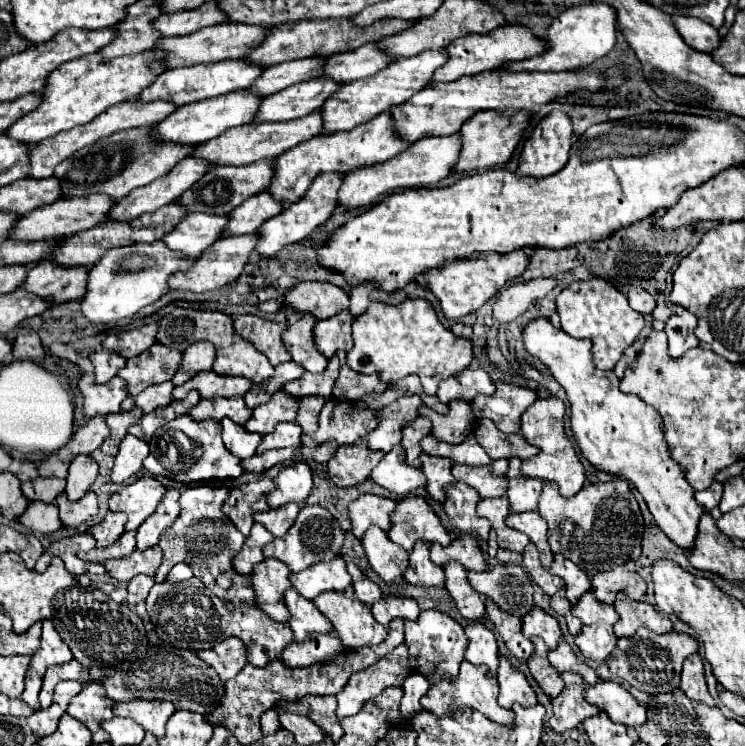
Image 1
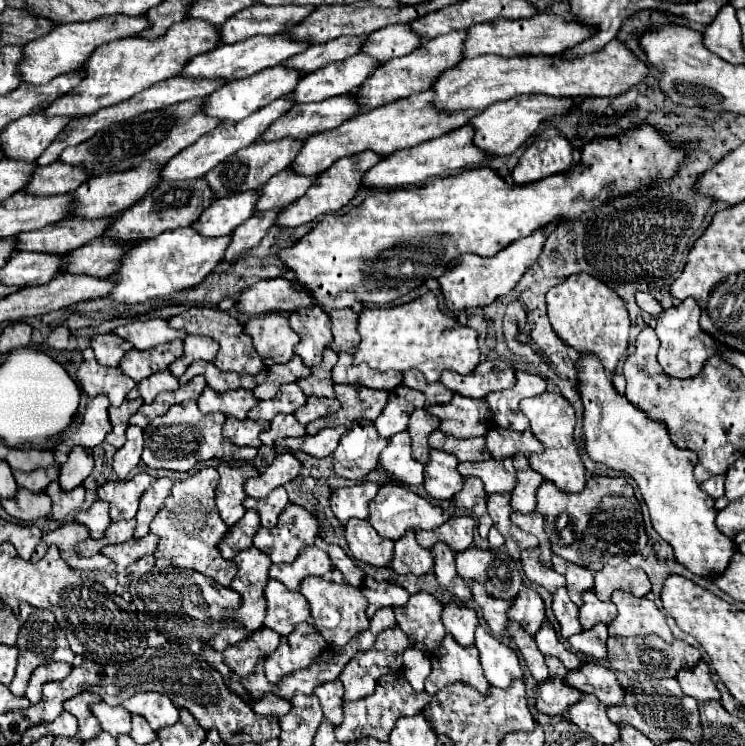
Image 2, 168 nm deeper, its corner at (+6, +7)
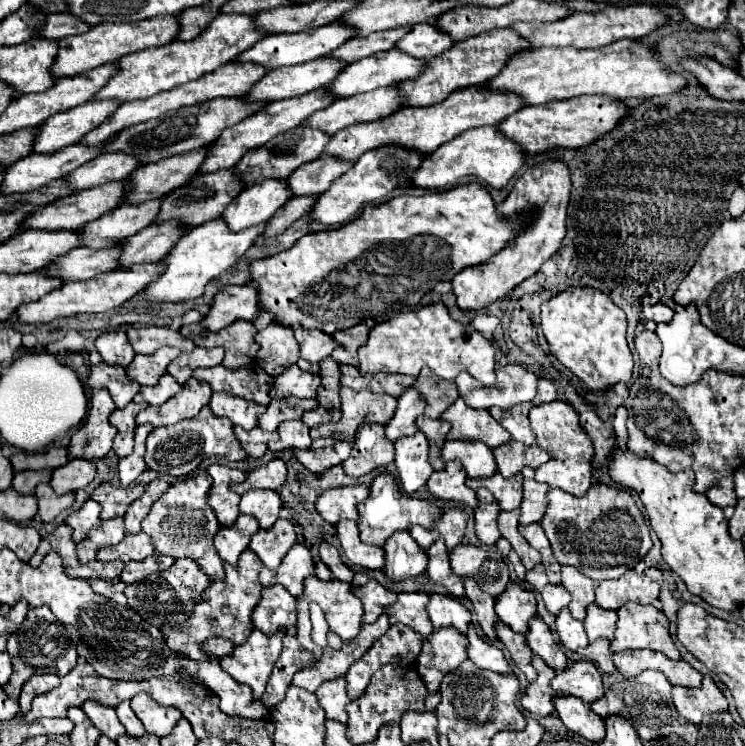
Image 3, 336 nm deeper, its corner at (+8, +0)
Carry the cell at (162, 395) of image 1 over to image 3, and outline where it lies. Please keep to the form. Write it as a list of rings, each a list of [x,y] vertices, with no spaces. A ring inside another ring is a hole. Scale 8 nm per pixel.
[[[165,373],[163,377],[159,377],[157,385],[141,387],[139,393],[149,405],[163,405],[167,399],[171,399],[179,391],[181,391],[181,385],[169,373]]]

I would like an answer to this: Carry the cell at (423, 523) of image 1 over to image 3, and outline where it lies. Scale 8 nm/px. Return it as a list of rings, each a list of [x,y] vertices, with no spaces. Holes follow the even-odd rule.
[[[387,473],[379,475],[373,485],[369,497],[359,505],[359,531],[361,531],[361,541],[367,545],[379,545],[383,547],[387,539],[397,533],[397,531],[407,531],[413,525],[421,525],[425,529],[433,529],[441,519],[441,509],[429,501],[419,501],[411,497],[403,497],[399,491],[399,485],[395,479]]]

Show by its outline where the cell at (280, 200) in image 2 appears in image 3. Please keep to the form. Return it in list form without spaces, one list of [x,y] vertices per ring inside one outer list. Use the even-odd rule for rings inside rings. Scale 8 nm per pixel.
[[[321,155],[315,161],[295,169],[287,177],[287,185],[293,197],[321,195],[347,169],[351,169],[351,163],[343,163],[343,159],[327,159],[327,155]]]

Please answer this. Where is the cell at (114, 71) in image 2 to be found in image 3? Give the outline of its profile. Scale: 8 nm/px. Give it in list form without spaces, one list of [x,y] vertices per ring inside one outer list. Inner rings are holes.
[[[217,15],[207,29],[191,39],[191,41],[173,41],[169,45],[161,47],[149,47],[143,51],[135,51],[131,55],[123,55],[117,61],[117,73],[107,81],[107,85],[97,91],[91,99],[93,101],[117,101],[117,103],[127,103],[135,99],[147,99],[153,97],[161,91],[173,89],[177,85],[183,85],[187,81],[199,79],[205,73],[215,71],[217,67],[229,63],[239,55],[239,51],[245,51],[255,43],[255,39],[261,39],[259,31],[251,27],[251,17],[249,15]]]

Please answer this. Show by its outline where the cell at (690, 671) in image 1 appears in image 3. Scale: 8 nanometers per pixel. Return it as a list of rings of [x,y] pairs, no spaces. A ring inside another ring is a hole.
[[[705,675],[701,687],[673,687],[673,705],[679,715],[685,715],[691,723],[699,725],[703,715],[727,709],[727,699],[715,685],[715,681]]]

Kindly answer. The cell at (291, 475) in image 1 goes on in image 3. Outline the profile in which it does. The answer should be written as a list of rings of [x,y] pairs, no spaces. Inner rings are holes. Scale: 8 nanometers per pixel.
[[[273,459],[267,465],[247,473],[247,479],[243,483],[233,485],[231,489],[237,495],[245,495],[251,489],[279,489],[285,481],[287,481],[287,465],[281,459]]]

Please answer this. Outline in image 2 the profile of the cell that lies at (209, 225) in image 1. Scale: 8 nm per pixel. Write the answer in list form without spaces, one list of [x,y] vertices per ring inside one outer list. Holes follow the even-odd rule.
[[[261,190],[239,192],[237,196],[215,200],[201,218],[193,224],[203,236],[225,236],[231,234],[237,226],[249,220],[255,214],[255,204],[261,196]]]

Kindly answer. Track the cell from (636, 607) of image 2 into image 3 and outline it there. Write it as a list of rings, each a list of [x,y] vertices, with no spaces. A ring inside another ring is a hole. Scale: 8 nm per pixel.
[[[625,603],[617,613],[619,621],[611,651],[653,649],[665,653],[669,659],[681,659],[669,635],[669,623],[659,607]]]

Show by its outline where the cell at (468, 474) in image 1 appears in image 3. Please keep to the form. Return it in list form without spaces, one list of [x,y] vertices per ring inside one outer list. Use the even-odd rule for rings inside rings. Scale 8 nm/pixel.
[[[495,473],[491,477],[483,477],[483,479],[467,479],[467,485],[471,489],[479,489],[479,487],[485,487],[493,493],[493,497],[497,499],[499,507],[505,509],[505,511],[511,511],[515,507],[521,505],[521,489],[523,489],[523,477],[521,475],[515,475],[515,477],[509,477],[505,479],[503,475]]]

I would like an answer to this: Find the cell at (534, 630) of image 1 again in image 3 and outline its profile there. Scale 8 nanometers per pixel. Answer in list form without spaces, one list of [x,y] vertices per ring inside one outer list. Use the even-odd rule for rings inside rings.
[[[511,585],[507,589],[507,593],[497,597],[495,611],[505,625],[509,625],[513,631],[525,635],[529,629],[529,621],[533,617],[537,617],[535,593],[519,587],[519,585]]]

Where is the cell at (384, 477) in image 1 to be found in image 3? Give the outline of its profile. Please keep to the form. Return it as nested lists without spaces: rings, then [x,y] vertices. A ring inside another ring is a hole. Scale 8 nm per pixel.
[[[417,431],[411,437],[401,437],[395,441],[395,465],[401,487],[407,493],[415,493],[427,483],[433,469],[427,461],[427,439],[423,433]]]

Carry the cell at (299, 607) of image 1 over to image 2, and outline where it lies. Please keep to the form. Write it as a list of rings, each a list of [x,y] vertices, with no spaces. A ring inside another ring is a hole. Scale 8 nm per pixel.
[[[277,580],[267,582],[265,600],[267,600],[267,616],[263,626],[275,630],[281,636],[293,632],[295,624],[307,622],[311,618],[309,604],[301,596],[301,592],[291,592]]]

